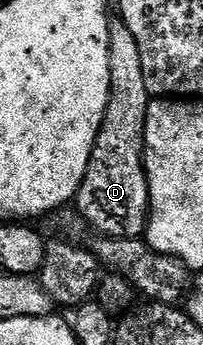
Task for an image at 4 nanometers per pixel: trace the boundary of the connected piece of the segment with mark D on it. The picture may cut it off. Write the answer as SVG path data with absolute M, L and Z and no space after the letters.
M120 19L109 23L109 102L101 119L101 130L89 160L83 183L75 198L76 212L98 234L108 238L137 239L149 220L149 188L145 178L145 112L151 94L143 79L143 63L135 35Z

